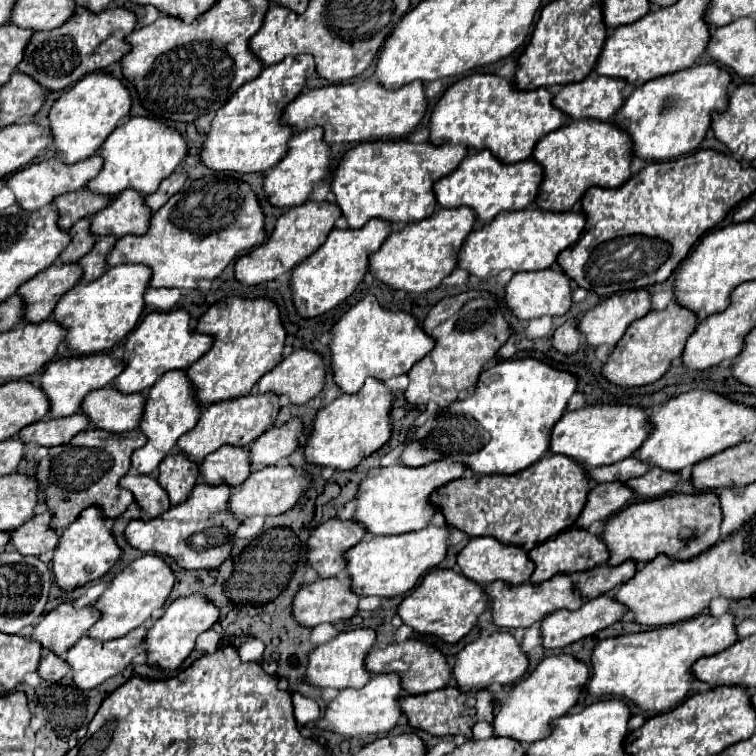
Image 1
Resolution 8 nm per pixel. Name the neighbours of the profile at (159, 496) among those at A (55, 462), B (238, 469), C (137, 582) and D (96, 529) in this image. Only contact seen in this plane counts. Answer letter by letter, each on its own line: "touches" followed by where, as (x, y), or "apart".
A: touches (126, 487)
B: apart
C: apart
D: apart

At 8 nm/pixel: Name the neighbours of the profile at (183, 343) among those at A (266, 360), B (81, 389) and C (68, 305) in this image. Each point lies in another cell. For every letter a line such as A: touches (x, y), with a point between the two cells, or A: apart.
A: touches (207, 350)
B: touches (121, 372)
C: touches (132, 331)

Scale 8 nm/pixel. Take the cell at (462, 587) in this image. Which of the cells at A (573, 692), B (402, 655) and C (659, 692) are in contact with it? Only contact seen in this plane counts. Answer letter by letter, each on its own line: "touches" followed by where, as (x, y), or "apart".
A: apart
B: touches (425, 636)
C: apart

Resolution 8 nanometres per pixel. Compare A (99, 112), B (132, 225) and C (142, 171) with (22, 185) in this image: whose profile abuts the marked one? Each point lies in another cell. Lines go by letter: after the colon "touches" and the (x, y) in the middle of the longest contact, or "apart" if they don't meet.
A: touches (75, 161)
B: apart
C: touches (101, 168)

